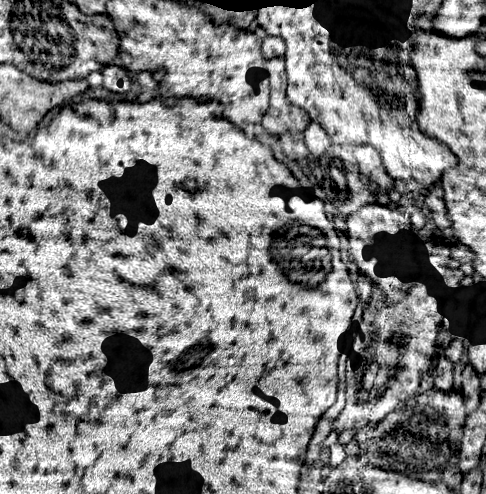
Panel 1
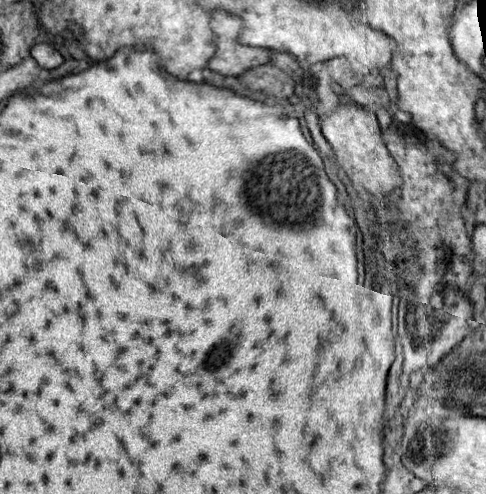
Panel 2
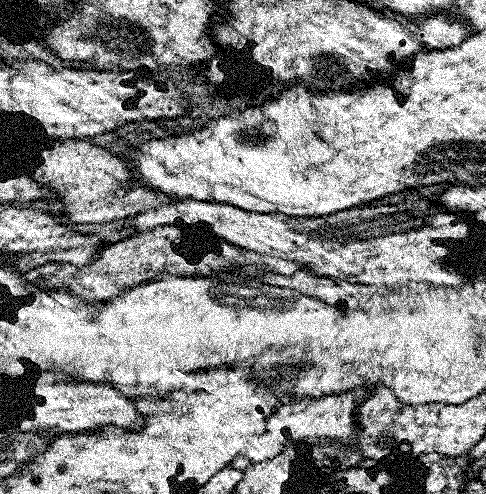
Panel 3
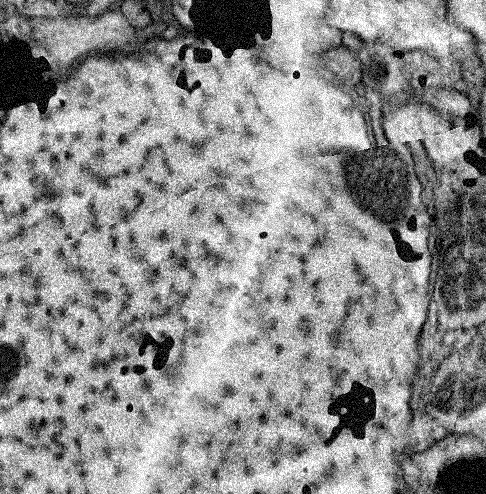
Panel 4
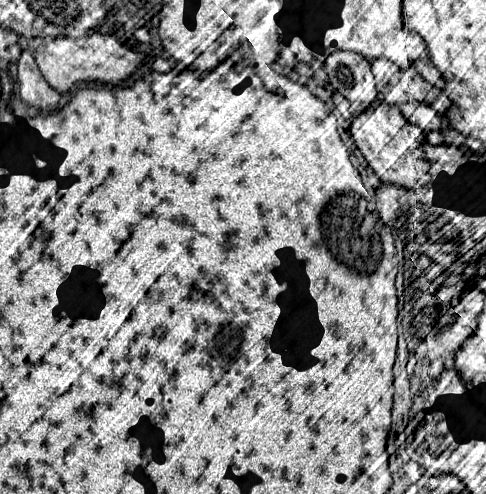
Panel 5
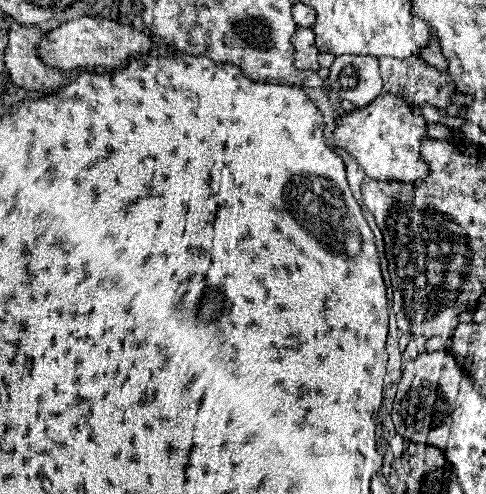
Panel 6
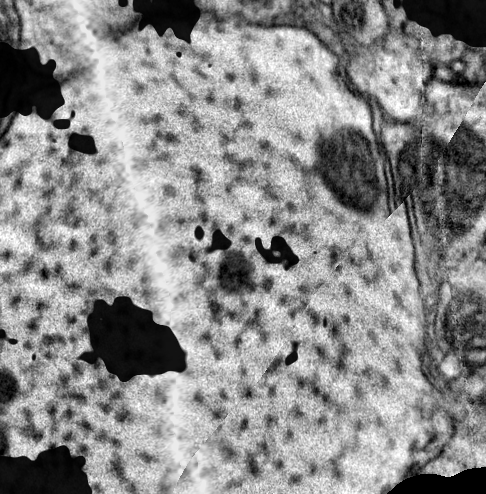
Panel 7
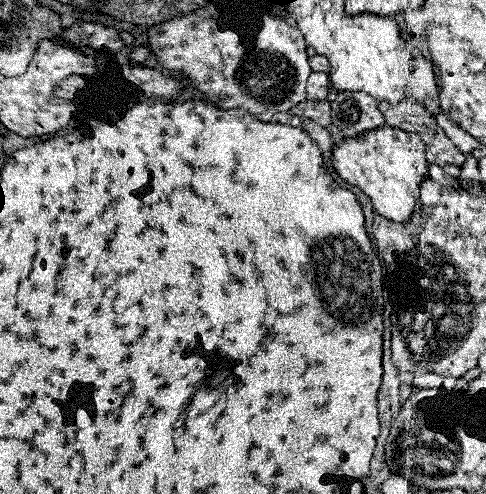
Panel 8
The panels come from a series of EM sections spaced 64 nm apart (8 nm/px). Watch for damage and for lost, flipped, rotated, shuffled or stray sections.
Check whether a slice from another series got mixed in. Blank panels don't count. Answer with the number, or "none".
3

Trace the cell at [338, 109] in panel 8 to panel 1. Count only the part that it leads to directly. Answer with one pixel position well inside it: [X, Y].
[344, 188]

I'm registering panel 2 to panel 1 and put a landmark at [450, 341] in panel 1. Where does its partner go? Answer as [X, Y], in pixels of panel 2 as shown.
[451, 255]

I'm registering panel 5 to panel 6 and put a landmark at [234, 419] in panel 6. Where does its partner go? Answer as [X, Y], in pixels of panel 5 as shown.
[237, 440]

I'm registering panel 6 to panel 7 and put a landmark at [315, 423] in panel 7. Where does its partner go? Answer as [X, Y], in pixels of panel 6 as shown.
[285, 493]

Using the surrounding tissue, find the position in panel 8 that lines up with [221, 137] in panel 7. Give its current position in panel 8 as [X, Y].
[204, 229]

